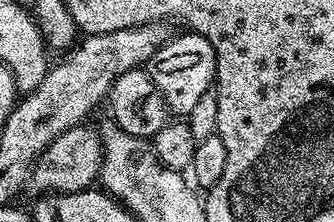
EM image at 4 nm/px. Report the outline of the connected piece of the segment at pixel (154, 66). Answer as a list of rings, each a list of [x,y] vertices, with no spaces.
[[[192,30],[182,31],[182,36],[174,35],[152,56],[147,65],[149,77],[163,94],[170,113],[188,114],[194,109],[204,93],[214,87],[217,75],[217,55],[207,38]]]

